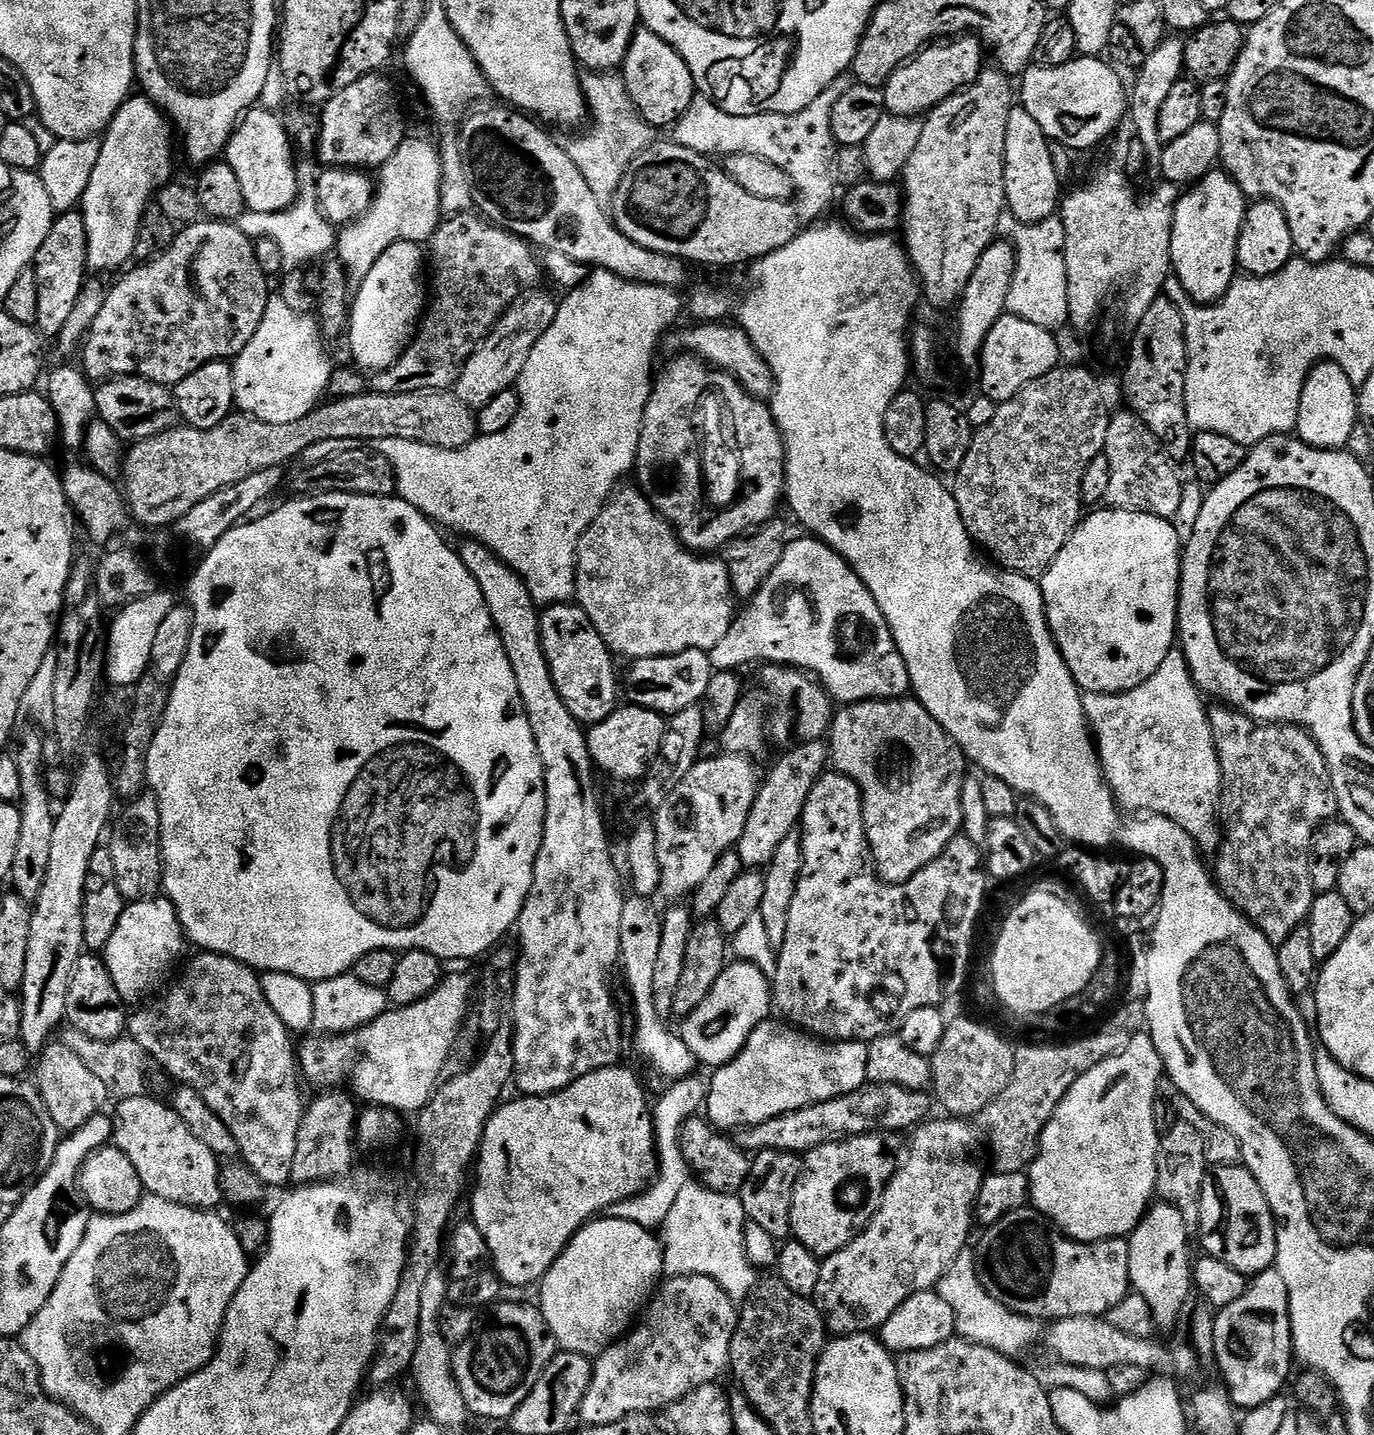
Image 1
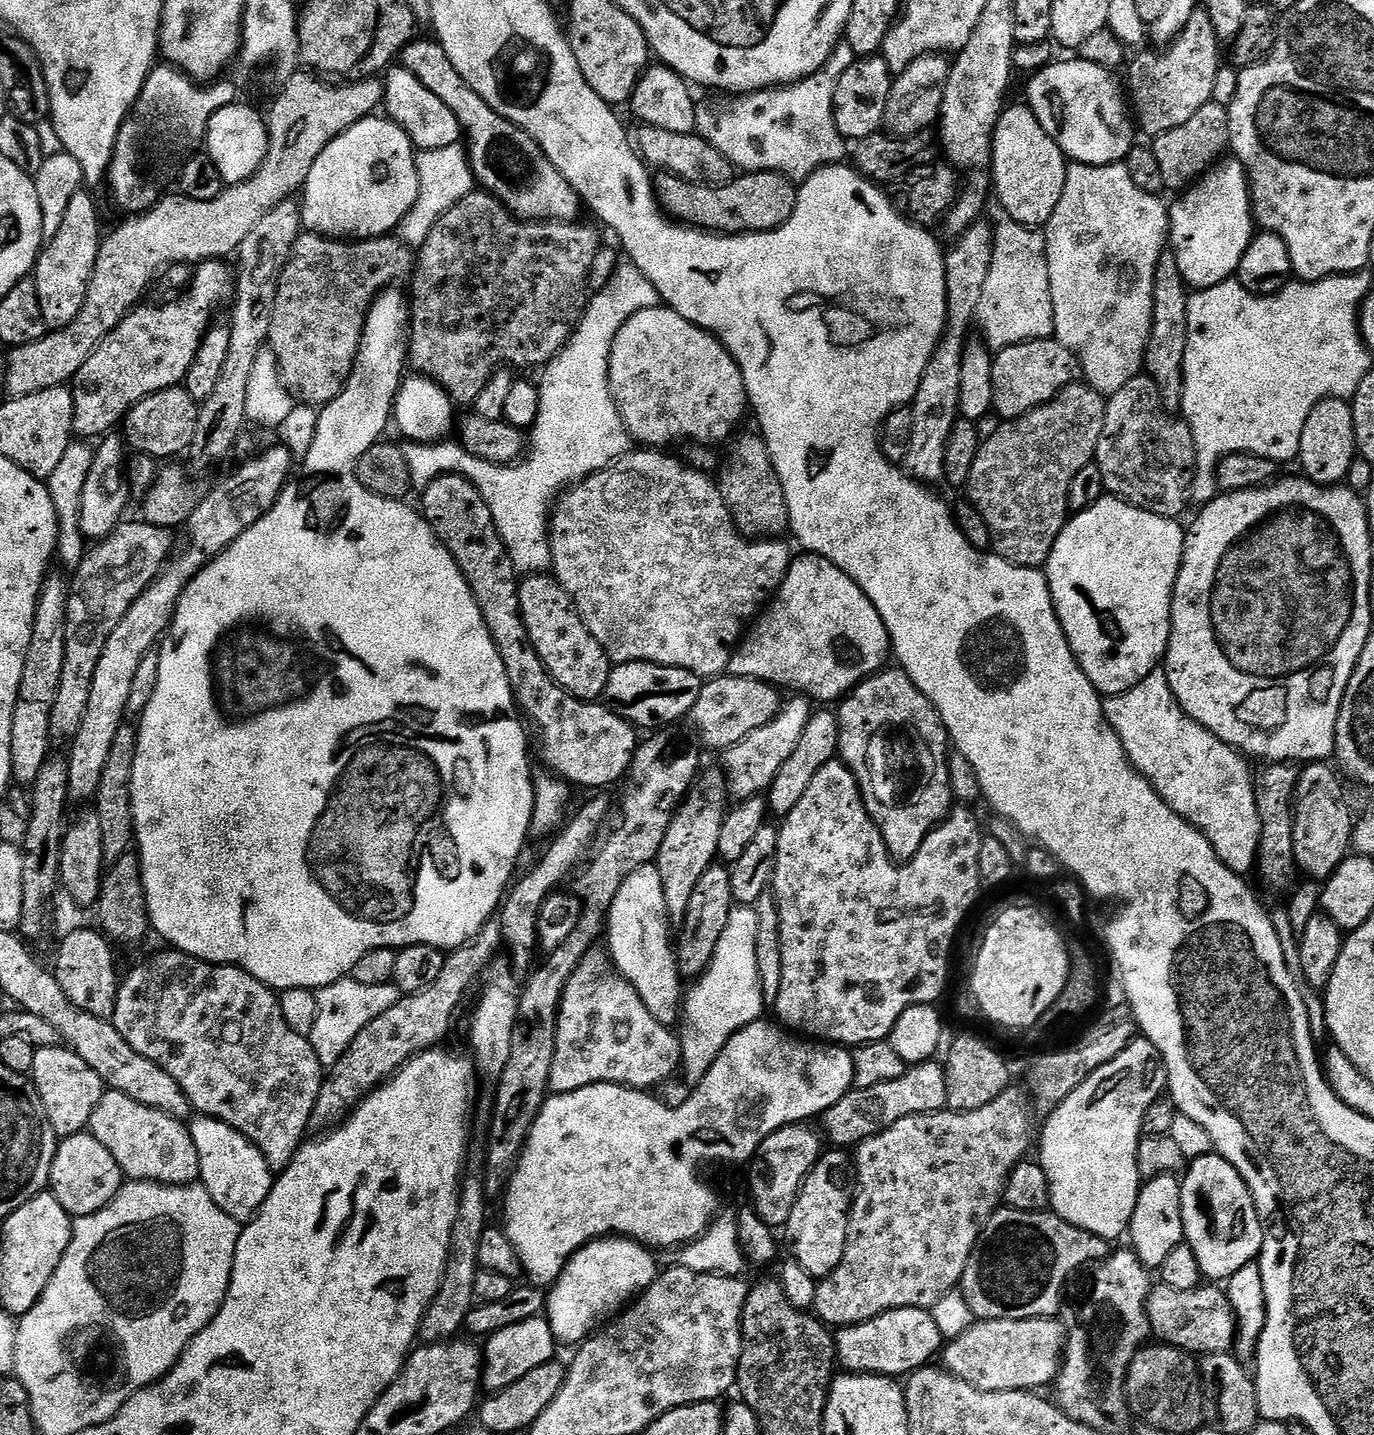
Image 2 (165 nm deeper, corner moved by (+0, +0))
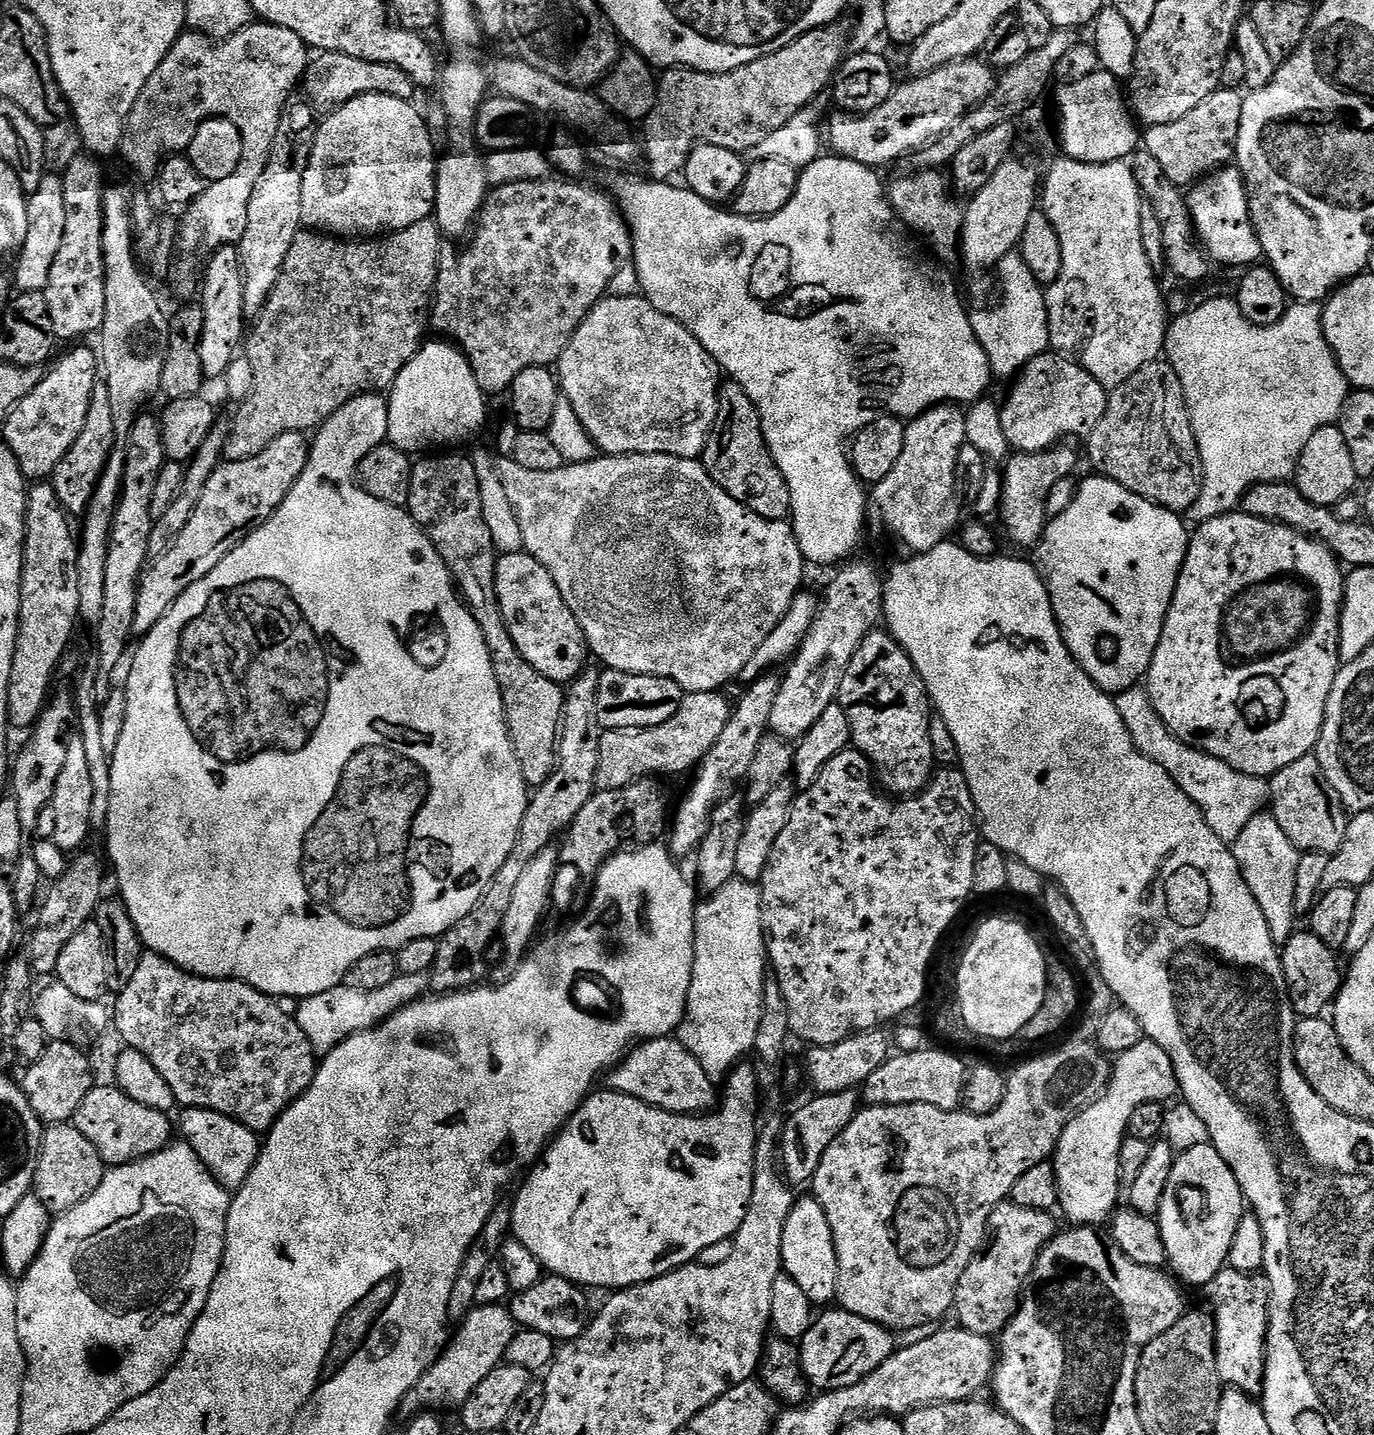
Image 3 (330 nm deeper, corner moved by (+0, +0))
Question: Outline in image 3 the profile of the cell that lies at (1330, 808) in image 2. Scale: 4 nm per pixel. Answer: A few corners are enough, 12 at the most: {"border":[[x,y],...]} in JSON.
{"border":[[1315,755],[1270,777],[1270,815],[1327,857],[1350,819]]}

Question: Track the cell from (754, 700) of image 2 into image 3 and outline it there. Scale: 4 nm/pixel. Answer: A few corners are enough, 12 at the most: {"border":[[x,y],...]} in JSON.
{"border":[[689,692],[653,728],[600,733],[599,791],[691,773],[732,717]]}

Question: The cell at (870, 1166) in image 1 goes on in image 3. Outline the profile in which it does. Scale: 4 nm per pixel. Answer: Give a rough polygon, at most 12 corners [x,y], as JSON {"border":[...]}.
{"border":[[797,1199],[782,1230],[783,1275],[813,1306],[838,1290],[826,1210]]}

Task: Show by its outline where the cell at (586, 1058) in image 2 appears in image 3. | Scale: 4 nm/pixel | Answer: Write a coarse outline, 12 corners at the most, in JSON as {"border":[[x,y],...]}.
{"border":[[679,1039],[637,1043],[607,1087],[655,1108],[707,1114],[718,1088]]}

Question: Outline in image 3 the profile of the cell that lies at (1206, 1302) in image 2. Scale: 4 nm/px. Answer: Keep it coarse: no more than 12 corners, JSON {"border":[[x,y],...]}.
{"border":[[1224,1267],[1206,1292],[1218,1374],[1266,1388],[1268,1277]]}

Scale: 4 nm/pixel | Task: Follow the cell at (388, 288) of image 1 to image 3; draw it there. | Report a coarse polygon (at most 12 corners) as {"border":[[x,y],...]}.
{"border":[[356,396],[135,645],[150,952],[303,998],[530,785]]}

